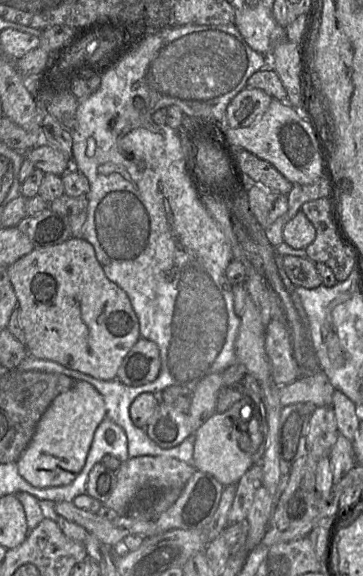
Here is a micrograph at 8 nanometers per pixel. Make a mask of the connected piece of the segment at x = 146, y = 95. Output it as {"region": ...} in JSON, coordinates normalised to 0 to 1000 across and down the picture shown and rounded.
{"region":[[[647,42],[623,43],[501,43],[449,52],[405,63],[369,85],[353,90],[311,118],[278,130],[273,155],[245,168],[220,174],[207,208],[207,222],[196,227],[201,240],[198,288],[229,300],[245,313],[248,332],[240,339],[242,375],[229,394],[226,413],[242,418],[262,432],[262,443],[284,465],[292,481],[336,500],[353,512],[364,535],[383,557],[386,583],[427,594],[438,604],[444,641],[433,656],[405,667],[386,670],[353,670],[328,658],[275,660],[218,644],[190,641],[163,630],[135,625],[102,623],[74,616],[47,635],[47,644],[110,644],[127,648],[160,648],[185,651],[212,661],[251,667],[284,689],[292,708],[292,726],[325,736],[350,757],[353,793],[377,792],[452,792],[474,793],[532,809],[532,757],[512,760],[493,773],[474,778],[444,778],[421,767],[397,743],[377,741],[358,726],[355,708],[369,693],[391,682],[441,682],[466,670],[529,670],[534,672],[554,658],[587,648],[614,648],[625,637],[647,628],[647,592],[661,566],[661,550],[645,542],[642,495],[623,479],[623,467],[645,450],[636,425],[620,406],[609,401],[595,384],[570,366],[559,349],[551,347],[526,319],[518,300],[507,290],[501,245],[493,229],[463,217],[435,217],[421,200],[444,188],[485,182],[510,201],[537,208],[592,208],[609,217],[625,217],[623,191],[634,175],[680,149],[680,139],[702,125],[741,115],[741,99],[697,87],[675,71]]]}

